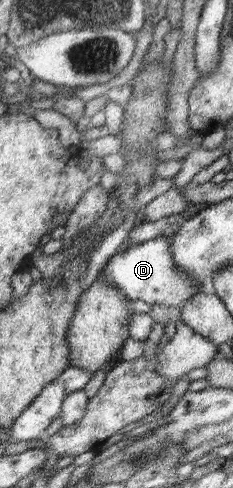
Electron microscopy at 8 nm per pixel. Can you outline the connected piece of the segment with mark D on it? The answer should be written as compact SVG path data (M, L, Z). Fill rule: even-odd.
M157 236L139 244L132 244L126 251L118 251L100 271L106 283L118 288L129 300L140 299L152 305L182 307L199 291L196 279L188 277L183 269L173 260L171 245L173 236Z

